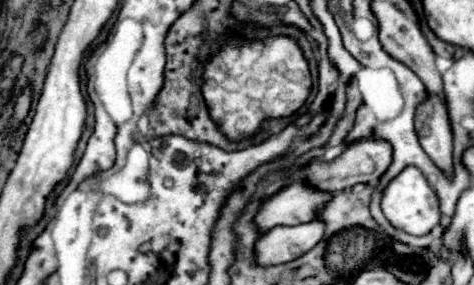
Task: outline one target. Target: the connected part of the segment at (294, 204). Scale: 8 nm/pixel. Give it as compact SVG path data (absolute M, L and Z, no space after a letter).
M297 182L265 200L253 216L253 224L261 234L269 232L275 226L305 224L317 216L327 200L329 194L305 186L305 182Z

